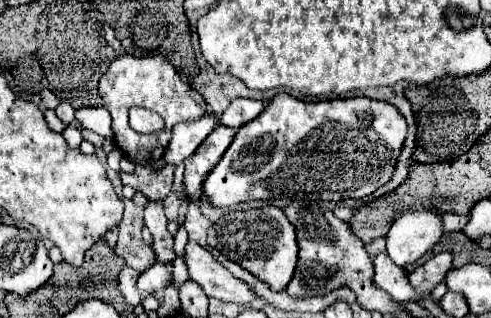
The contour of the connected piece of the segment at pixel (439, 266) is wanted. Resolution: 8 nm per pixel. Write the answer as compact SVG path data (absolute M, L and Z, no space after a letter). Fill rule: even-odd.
M440 252L410 274L410 284L418 292L432 292L432 288L444 280L450 268L452 268L452 252Z

